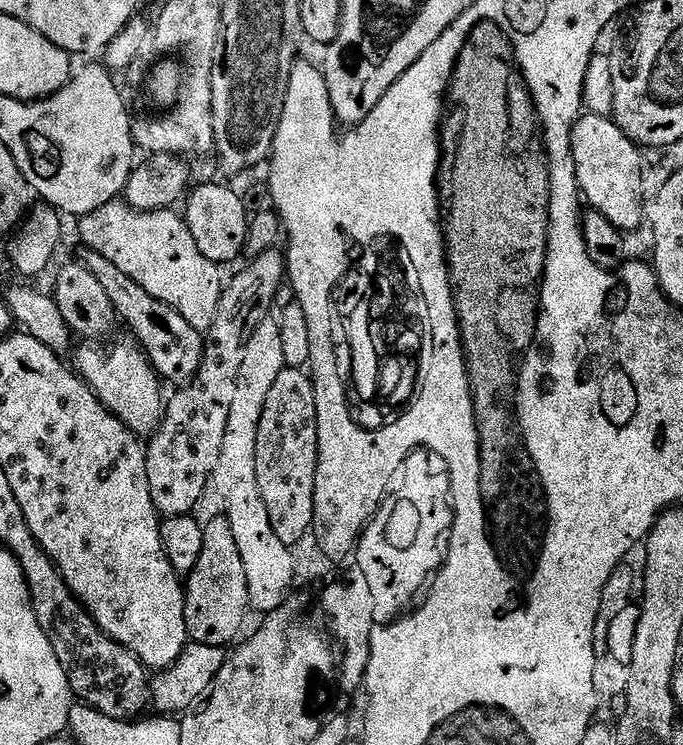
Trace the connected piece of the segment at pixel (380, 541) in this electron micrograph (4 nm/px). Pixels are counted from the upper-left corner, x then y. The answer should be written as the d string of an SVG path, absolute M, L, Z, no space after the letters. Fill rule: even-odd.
M417 450L403 457L400 471L393 478L387 496L380 501L380 509L369 520L368 527L360 533L354 548L354 566L362 570L362 575L370 586L377 625L391 624L393 620L405 615L413 607L417 597L425 591L429 581L443 568L444 560L448 557L448 543L452 537L451 498L452 483L448 464L442 457L431 450Z

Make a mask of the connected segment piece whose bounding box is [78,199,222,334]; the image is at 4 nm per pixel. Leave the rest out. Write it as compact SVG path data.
M115 199L79 217L78 224L80 240L85 244L85 249L109 260L138 286L150 286L154 298L178 310L178 314L182 314L182 318L186 318L194 330L207 333L220 301L221 269L213 260L206 259L202 250L198 250L198 242L194 242L188 224L179 211L139 212L127 202Z

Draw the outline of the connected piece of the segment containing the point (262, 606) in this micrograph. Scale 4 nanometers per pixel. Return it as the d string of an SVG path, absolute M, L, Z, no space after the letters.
M265 318L259 326L252 329L244 346L242 368L234 390L234 402L230 405L222 454L214 473L214 488L220 491L220 496L224 499L222 512L228 517L230 530L234 530L234 542L242 558L242 567L246 569L248 602L261 614L275 612L285 603L289 595L288 587L293 586L295 574L292 549L279 540L278 534L274 534L274 526L270 526L270 514L266 514L255 474L255 444L263 404L278 374L285 371L279 323L275 319Z

